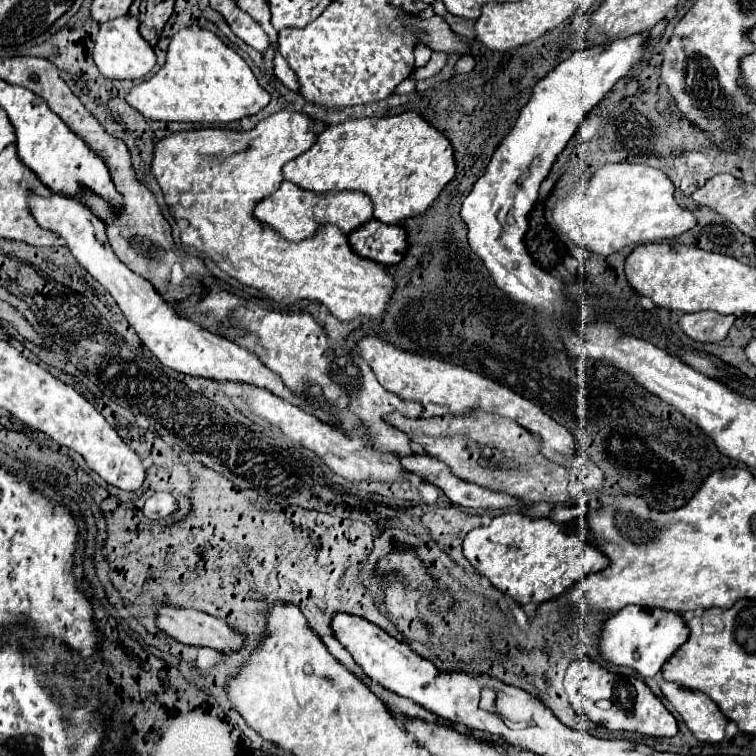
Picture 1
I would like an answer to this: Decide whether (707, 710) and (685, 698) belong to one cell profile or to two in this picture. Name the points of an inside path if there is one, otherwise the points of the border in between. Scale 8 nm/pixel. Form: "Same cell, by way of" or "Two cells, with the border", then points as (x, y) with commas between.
Same cell, by way of (700, 715)

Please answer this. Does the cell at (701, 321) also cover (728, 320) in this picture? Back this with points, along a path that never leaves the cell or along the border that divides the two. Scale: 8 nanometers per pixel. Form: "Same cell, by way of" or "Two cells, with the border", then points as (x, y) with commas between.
Same cell, by way of (715, 320)

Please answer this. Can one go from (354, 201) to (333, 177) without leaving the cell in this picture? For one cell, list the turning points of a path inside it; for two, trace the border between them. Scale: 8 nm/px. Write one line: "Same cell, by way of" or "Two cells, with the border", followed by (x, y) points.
Two cells, with the border (285, 180), (294, 183), (302, 190), (310, 191), (317, 195), (340, 191), (360, 191), (365, 193), (374, 203), (374, 218)

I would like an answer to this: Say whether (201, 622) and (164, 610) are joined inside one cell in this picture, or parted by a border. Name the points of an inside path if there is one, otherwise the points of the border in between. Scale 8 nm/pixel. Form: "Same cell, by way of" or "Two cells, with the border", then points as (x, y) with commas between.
Same cell, by way of (183, 614)

